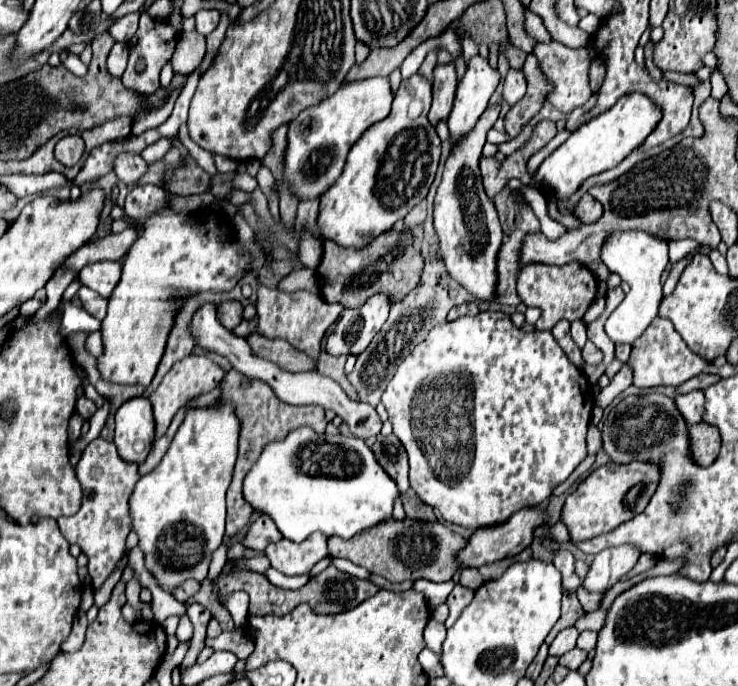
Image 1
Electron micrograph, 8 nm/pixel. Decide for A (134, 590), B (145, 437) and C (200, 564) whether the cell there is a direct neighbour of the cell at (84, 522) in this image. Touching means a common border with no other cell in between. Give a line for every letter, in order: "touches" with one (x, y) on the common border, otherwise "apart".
A: apart
B: touches (120, 456)
C: touches (129, 503)

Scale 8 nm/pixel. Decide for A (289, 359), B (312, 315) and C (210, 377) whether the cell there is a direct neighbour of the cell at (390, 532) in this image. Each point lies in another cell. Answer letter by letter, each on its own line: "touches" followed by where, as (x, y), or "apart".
A: apart
B: apart
C: apart

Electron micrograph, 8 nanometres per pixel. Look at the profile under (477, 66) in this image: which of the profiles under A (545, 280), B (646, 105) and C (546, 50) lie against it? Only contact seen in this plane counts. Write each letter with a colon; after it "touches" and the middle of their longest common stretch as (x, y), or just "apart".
A: apart
B: apart
C: apart

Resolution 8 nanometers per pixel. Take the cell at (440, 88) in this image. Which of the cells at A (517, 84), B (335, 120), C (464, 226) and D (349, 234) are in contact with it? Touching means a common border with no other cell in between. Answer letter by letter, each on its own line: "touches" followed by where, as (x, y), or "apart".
A: apart
B: apart
C: apart
D: touches (429, 107)

